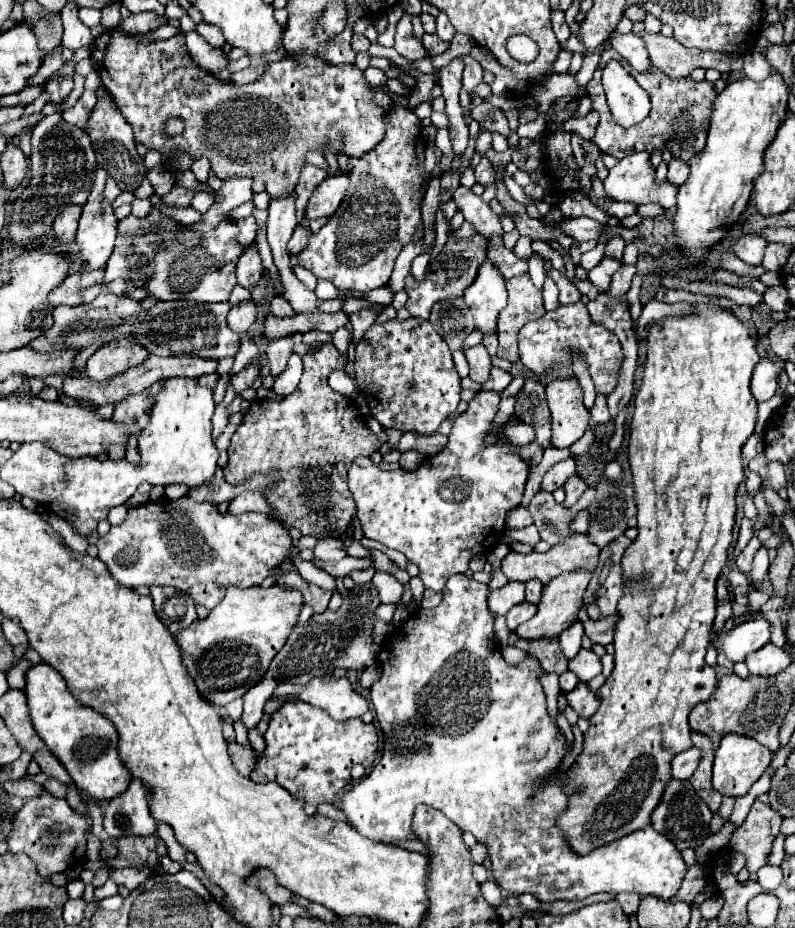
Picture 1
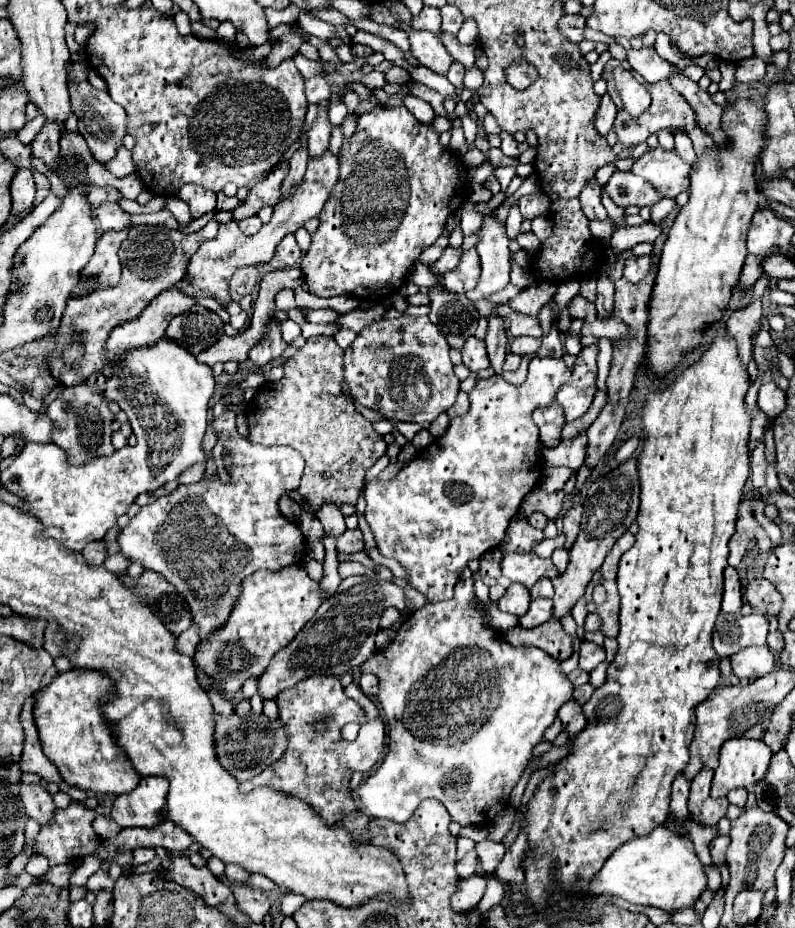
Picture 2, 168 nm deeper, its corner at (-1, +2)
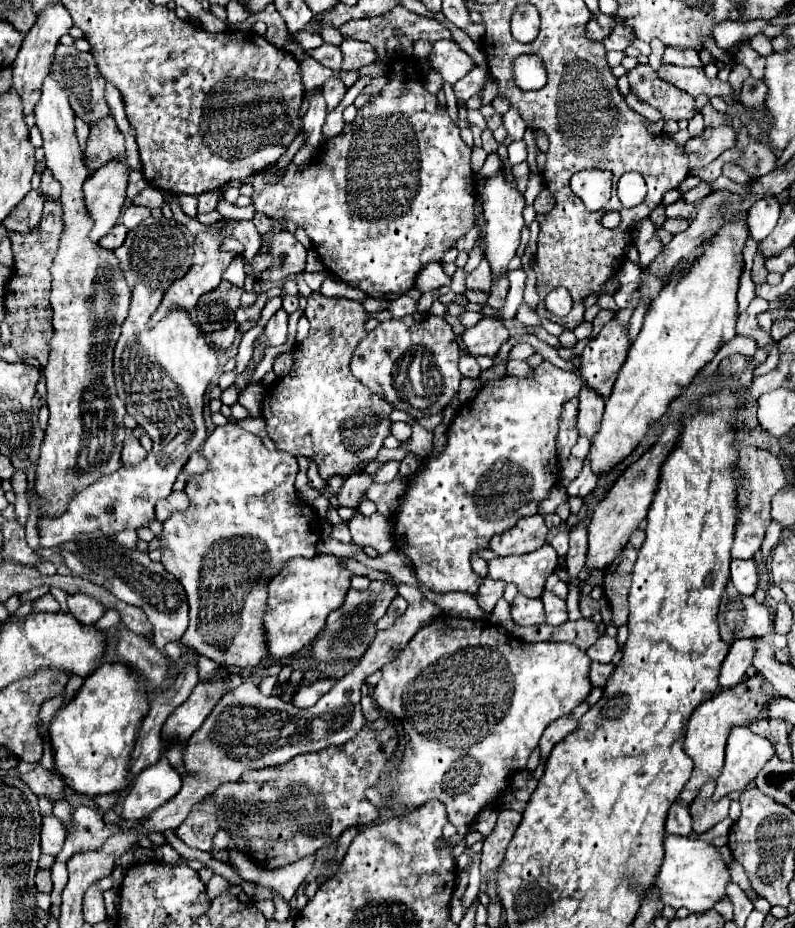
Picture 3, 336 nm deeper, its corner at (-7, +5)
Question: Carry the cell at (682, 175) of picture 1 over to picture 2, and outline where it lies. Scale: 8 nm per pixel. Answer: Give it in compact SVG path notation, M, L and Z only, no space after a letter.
M682 131L676 133L676 151L678 151L678 155L680 155L686 163L694 163L694 161L696 161L696 153L694 153L692 141L690 141L688 135L684 135Z

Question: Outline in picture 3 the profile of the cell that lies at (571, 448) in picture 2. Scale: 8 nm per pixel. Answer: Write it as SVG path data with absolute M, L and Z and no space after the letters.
M584 386L584 390L580 390L580 410L578 410L578 432L580 436L586 436L588 440L592 440L596 436L596 432L600 430L600 422L602 422L602 414L604 414L604 400L596 394L590 392L590 388Z

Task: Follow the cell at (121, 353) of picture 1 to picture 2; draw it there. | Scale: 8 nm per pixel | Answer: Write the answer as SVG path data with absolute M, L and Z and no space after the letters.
M174 287L174 289L168 289L168 291L164 291L162 295L158 295L158 297L144 309L144 313L140 315L140 319L134 319L134 321L128 321L128 323L116 327L116 329L112 331L108 343L106 343L108 367L104 369L104 375L106 375L106 377L112 375L112 365L114 365L114 361L116 361L122 353L126 353L126 351L130 351L130 349L134 349L134 347L146 347L146 345L152 345L154 341L158 341L158 339L166 333L166 327L168 327L168 323L172 321L172 317L176 317L176 315L180 315L180 313L186 313L194 303L196 303L194 297L182 293L180 289Z

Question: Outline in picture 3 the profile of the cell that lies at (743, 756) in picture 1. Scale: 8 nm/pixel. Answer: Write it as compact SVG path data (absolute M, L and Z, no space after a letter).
M734 728L726 744L726 764L716 780L714 800L724 798L732 790L746 790L764 764L774 756L770 740L754 734L750 728Z

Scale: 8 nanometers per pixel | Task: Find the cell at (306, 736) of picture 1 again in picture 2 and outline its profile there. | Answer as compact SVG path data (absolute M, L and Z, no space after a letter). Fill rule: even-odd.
M312 675L301 681L300 685L292 687L292 691L282 691L276 701L280 719L290 735L290 745L278 763L266 767L254 779L240 783L240 793L248 793L254 787L272 787L284 795L300 797L300 801L312 805L312 809L330 827L342 819L340 815L350 815L356 811L348 783L354 771L368 773L378 763L384 749L384 721L382 717L366 717L364 709L346 697L339 678L333 675ZM314 721L326 721L326 729L314 731ZM350 721L360 723L358 739L352 743L340 735L344 723Z

